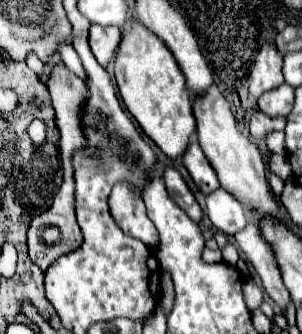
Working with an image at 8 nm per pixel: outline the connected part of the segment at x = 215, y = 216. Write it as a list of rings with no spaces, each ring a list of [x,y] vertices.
[[[222,187],[206,195],[206,213],[210,221],[214,223],[214,227],[228,237],[232,237],[236,231],[240,231],[248,223],[242,203],[238,203],[238,199]]]

